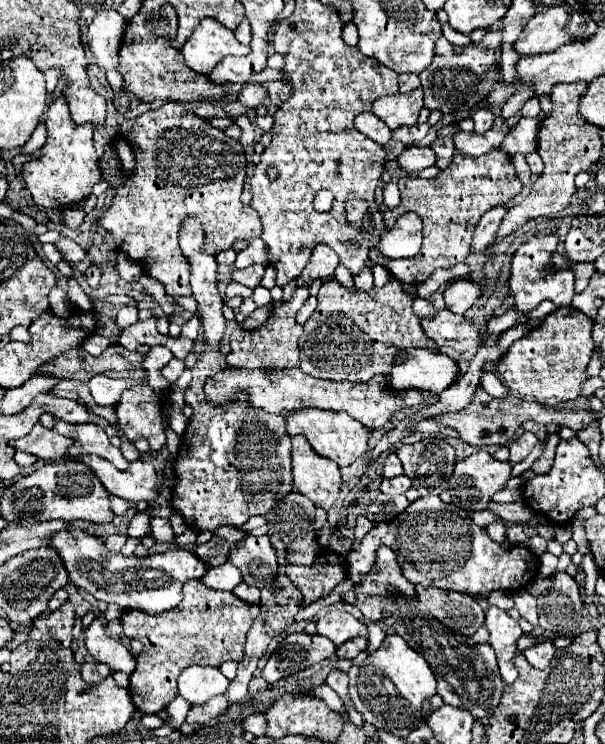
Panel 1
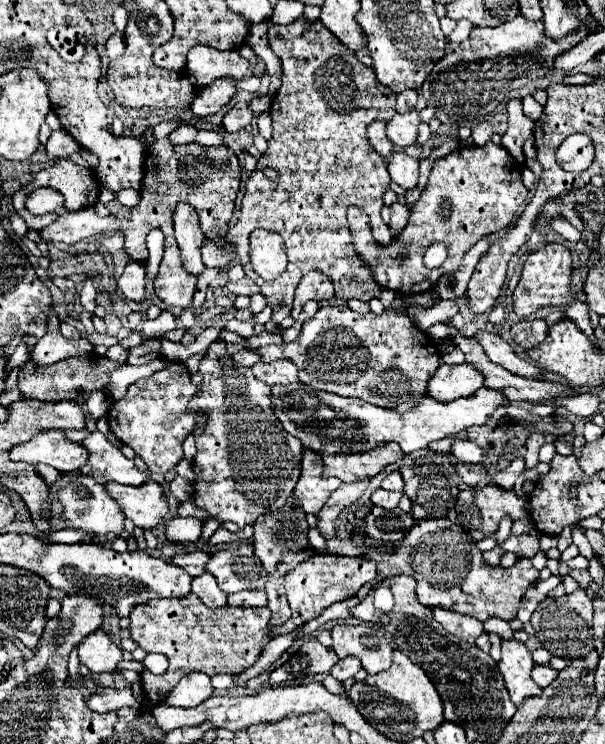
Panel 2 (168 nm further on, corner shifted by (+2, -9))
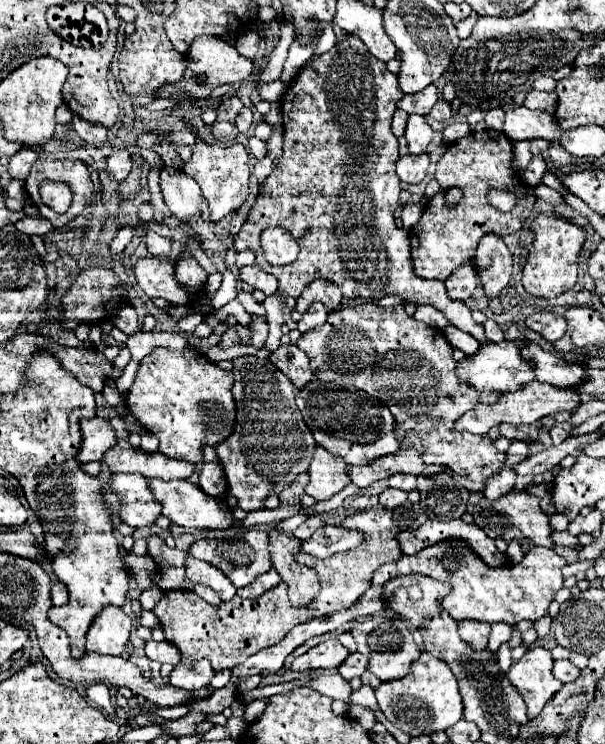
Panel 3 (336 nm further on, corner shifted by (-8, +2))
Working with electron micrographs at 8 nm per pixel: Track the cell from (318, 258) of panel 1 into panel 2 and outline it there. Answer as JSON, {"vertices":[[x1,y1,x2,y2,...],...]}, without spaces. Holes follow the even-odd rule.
{"vertices":[[307,272,295,290,291,316,297,320,301,308,307,300,321,302,321,300,331,300,331,298,333,298,333,282,329,280,329,276,325,276,321,272]]}

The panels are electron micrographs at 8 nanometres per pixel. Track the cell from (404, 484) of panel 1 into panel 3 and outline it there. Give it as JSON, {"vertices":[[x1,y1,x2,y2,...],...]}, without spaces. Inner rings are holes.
{"vertices":[[387,489,379,495,379,505,383,505,385,509,395,509,399,507,403,501,407,499,407,493,405,491,399,491,399,489]]}

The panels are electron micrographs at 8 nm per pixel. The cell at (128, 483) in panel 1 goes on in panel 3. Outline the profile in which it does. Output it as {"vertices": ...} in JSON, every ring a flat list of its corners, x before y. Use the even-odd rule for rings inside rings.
{"vertices":[[149,479,153,495,163,505,163,515,169,517,173,523,187,527,187,529,231,529,239,527,241,521,235,519,233,509,227,505,225,497,211,497,205,491,201,491,191,481,173,479,173,481,161,481,161,479]]}

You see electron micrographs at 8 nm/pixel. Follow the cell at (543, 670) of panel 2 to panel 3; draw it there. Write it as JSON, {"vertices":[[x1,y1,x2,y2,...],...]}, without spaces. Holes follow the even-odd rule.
{"vertices":[[555,661,555,665,553,665,553,675,561,683,575,681,579,677,579,673,581,673,581,669,577,669,571,661]]}

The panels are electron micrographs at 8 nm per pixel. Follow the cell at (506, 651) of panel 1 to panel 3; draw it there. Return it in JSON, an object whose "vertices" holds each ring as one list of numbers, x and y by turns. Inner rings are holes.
{"vertices":[[533,647,523,655,523,659,513,663,507,673,507,679,511,681,511,685,515,685,515,689,519,689,519,695,527,705,529,719,539,717,547,701,551,701,551,697,563,687,563,683,553,677,551,667,551,651]]}

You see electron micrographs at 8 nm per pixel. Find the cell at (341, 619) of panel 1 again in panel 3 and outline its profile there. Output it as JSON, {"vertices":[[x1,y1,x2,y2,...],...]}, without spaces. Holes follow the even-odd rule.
{"vertices":[[375,617,363,623,355,623,351,635,355,637,359,645,359,653,363,653,369,659,369,671,379,677,381,681,395,681,399,677,405,677,409,673,411,663,415,657,419,657,419,647,409,631,409,625,401,619,383,619]]}

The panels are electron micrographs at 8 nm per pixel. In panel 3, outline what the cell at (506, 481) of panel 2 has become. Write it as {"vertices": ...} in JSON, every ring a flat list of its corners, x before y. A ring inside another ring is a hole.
{"vertices":[[501,469,501,473,495,473,495,475,485,483,485,487,483,487,481,491,483,491,483,495,485,495,489,501,495,501,495,499,507,495,507,493,513,489,515,479,517,479,517,475,515,475,513,469]]}

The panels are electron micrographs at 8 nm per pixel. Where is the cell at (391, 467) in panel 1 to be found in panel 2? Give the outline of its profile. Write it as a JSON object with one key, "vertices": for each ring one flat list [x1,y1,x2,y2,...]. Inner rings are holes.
{"vertices":[[393,470,391,474,387,474,381,482,381,488,387,488,387,490,403,490,403,480,401,480,401,474,399,470]]}

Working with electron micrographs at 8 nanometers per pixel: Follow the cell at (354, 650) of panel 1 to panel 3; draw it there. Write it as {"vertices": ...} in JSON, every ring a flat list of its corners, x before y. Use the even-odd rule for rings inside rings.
{"vertices":[[351,653,341,665,339,665,339,675,345,681,351,681,355,677,361,677,367,671,367,657,363,657,361,653]]}

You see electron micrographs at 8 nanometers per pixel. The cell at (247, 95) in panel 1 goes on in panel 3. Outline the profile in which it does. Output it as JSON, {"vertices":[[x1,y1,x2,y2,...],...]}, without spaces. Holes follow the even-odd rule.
{"vertices":[[243,107,243,109,239,111,237,119,235,119,235,125,237,125,237,129,239,129,241,133,245,133,245,131,249,131,251,123,253,123,253,113,251,113,249,107]]}

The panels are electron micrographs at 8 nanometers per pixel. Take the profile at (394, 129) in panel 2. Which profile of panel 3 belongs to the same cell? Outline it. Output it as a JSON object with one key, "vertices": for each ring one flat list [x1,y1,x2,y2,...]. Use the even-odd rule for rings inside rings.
{"vertices":[[409,115,405,137,407,137,409,153,419,155,419,153,427,151,427,145,433,139,433,129,423,115]]}

